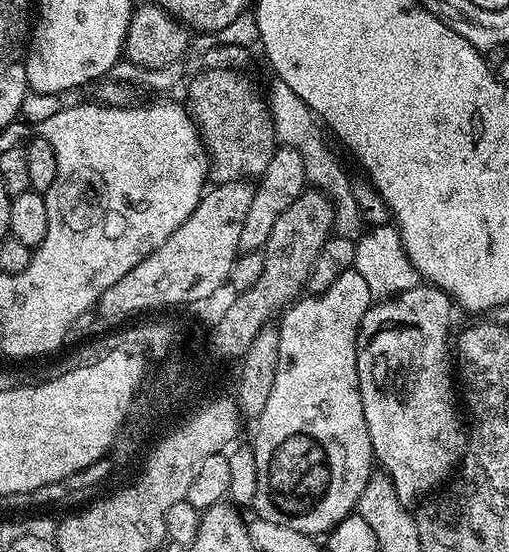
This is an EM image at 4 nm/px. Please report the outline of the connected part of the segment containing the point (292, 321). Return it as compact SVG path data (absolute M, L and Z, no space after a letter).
M354 268L341 272L324 294L300 297L282 311L277 322L279 359L273 392L255 426L257 488L253 510L258 517L285 524L293 532L326 535L359 505L361 492L373 473L373 455L357 376L357 336L373 297L364 277Z

